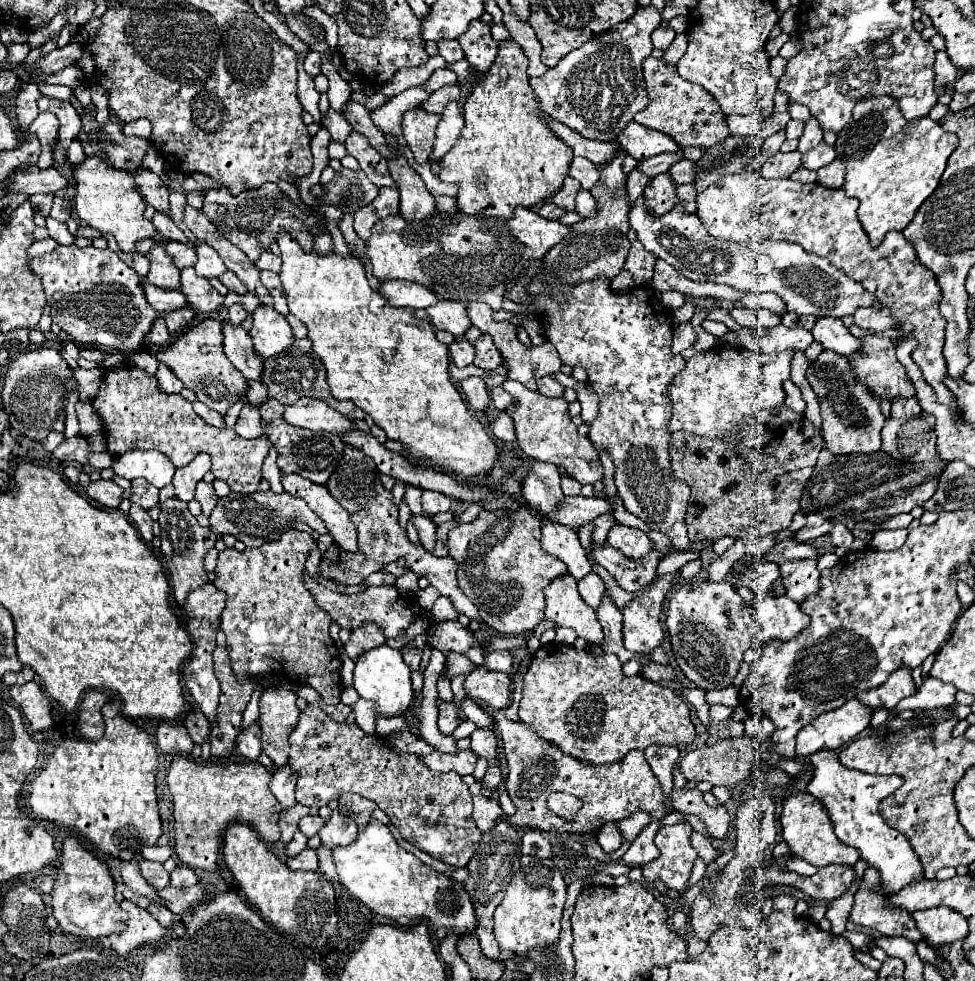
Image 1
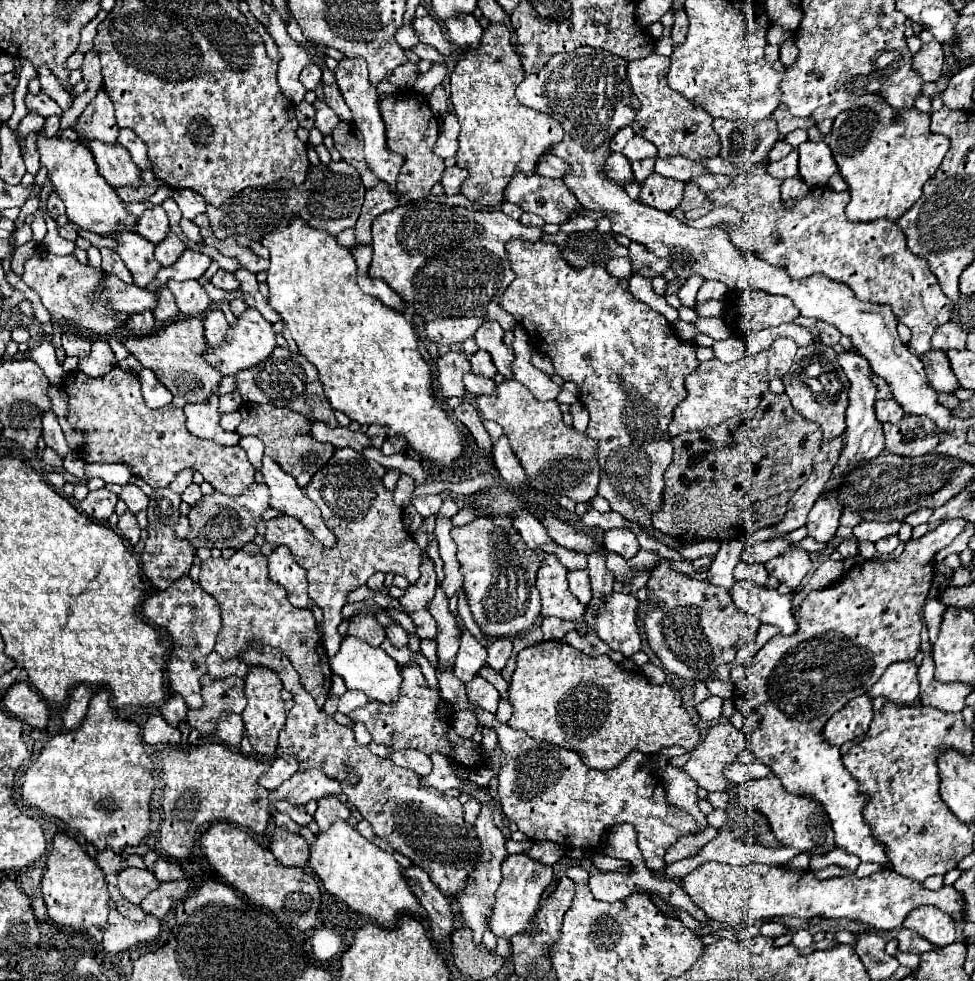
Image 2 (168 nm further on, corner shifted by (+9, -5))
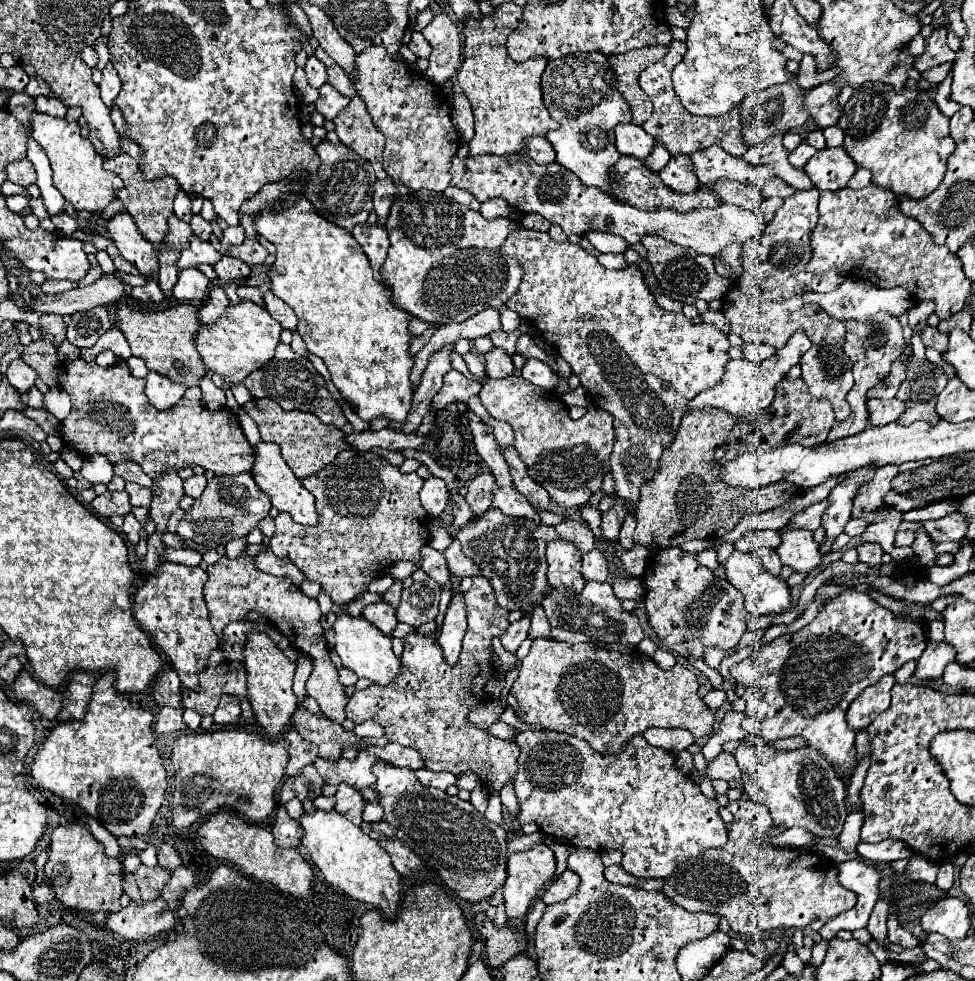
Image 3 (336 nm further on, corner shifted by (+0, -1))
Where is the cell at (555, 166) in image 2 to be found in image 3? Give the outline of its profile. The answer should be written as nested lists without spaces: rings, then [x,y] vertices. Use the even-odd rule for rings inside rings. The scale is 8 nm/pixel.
[[[531,136],[525,140],[525,154],[539,162],[539,164],[549,164],[555,160],[555,150],[551,148],[551,144],[547,144],[547,140],[543,136]]]

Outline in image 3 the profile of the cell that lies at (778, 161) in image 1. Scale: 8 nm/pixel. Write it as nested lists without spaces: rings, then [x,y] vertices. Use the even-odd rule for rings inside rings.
[[[803,140],[793,152],[789,152],[789,162],[791,162],[791,166],[795,166],[795,168],[803,168],[813,154],[815,154],[815,148],[811,148],[811,146]]]

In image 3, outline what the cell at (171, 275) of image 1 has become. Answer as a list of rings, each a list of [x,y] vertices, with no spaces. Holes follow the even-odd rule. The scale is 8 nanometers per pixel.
[[[127,212],[115,214],[107,222],[107,232],[109,232],[109,238],[113,240],[113,244],[117,246],[117,250],[121,252],[121,256],[127,262],[135,264],[143,276],[155,274],[155,268],[159,268],[155,244],[149,244],[141,236],[133,218]]]

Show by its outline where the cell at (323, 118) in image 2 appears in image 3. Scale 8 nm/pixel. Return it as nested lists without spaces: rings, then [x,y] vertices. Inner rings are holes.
[[[323,84],[319,88],[319,98],[315,100],[315,108],[317,112],[321,112],[325,116],[325,120],[333,120],[347,104],[349,104],[349,98],[339,94],[331,84]]]

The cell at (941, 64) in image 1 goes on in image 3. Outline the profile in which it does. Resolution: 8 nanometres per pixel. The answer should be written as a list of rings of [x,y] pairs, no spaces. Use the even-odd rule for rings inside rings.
[[[939,26],[933,30],[929,38],[925,38],[925,52],[915,60],[913,66],[919,72],[925,72],[937,64],[945,64],[953,60],[955,60],[955,52],[947,46],[947,28]]]

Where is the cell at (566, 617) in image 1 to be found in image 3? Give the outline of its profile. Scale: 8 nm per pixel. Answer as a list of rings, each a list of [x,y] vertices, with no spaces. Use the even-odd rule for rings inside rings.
[[[555,540],[547,544],[547,580],[551,586],[567,586],[575,592],[583,590],[585,580],[581,576],[581,552],[567,540]]]

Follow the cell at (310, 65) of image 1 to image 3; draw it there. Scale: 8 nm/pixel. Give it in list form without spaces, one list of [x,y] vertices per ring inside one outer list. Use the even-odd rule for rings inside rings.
[[[309,56],[307,64],[305,64],[305,72],[307,72],[307,80],[309,80],[309,84],[313,88],[321,88],[327,82],[325,66],[315,56]]]

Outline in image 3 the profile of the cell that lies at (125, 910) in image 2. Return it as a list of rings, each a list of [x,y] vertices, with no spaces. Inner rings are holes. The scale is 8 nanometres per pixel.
[[[129,872],[123,876],[123,890],[125,890],[125,894],[127,894],[131,900],[141,902],[141,894],[139,894],[139,888],[137,888],[137,884],[135,884],[135,878],[133,878],[133,874],[129,874]]]

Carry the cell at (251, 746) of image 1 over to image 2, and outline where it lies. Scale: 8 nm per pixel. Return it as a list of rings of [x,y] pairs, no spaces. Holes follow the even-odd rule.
[[[222,714],[218,728],[216,728],[218,738],[228,744],[230,748],[240,748],[240,742],[244,738],[244,720],[238,714]]]

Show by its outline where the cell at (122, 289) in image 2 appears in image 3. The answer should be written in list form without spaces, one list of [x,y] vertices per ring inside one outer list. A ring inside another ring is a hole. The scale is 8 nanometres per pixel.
[[[103,274],[97,282],[93,282],[91,286],[85,288],[75,288],[75,290],[67,290],[61,294],[39,294],[31,304],[27,304],[27,308],[31,312],[41,314],[75,314],[81,310],[91,310],[93,306],[107,306],[117,304],[119,300],[123,300],[125,296],[125,284],[115,278],[115,276],[107,276]]]

